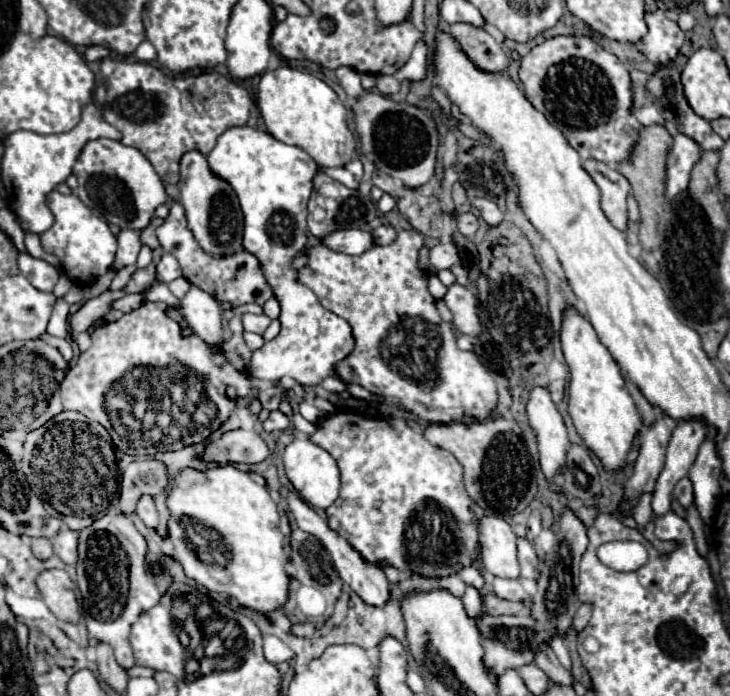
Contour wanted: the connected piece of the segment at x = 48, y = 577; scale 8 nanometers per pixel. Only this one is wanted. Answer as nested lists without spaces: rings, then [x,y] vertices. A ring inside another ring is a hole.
[[[44,570],[36,578],[36,586],[48,610],[62,622],[76,624],[80,620],[80,606],[74,594],[74,582],[64,570]]]

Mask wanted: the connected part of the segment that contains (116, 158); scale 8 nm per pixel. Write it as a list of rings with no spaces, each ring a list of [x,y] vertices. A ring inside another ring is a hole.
[[[98,138],[84,146],[78,162],[74,164],[78,188],[74,194],[98,216],[102,216],[114,228],[130,228],[142,232],[154,218],[154,210],[168,202],[164,182],[150,166],[148,158],[130,146],[116,140]]]

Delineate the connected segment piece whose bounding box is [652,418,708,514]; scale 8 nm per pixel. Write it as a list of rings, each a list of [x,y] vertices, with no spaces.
[[[688,418],[682,420],[670,438],[668,452],[666,452],[666,464],[658,476],[654,498],[652,498],[652,512],[654,514],[666,514],[670,510],[672,490],[680,478],[684,478],[690,470],[690,466],[696,460],[698,446],[708,434],[708,424],[702,418]]]

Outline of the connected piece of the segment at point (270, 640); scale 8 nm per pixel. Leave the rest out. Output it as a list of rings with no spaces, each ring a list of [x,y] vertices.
[[[264,636],[264,656],[266,660],[280,664],[284,660],[292,660],[292,650],[282,644],[276,636]]]

